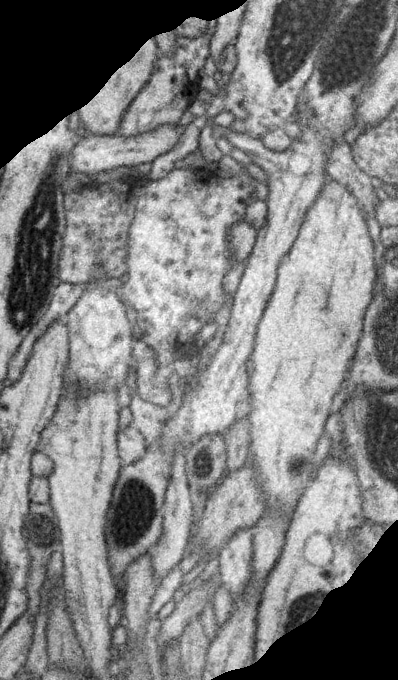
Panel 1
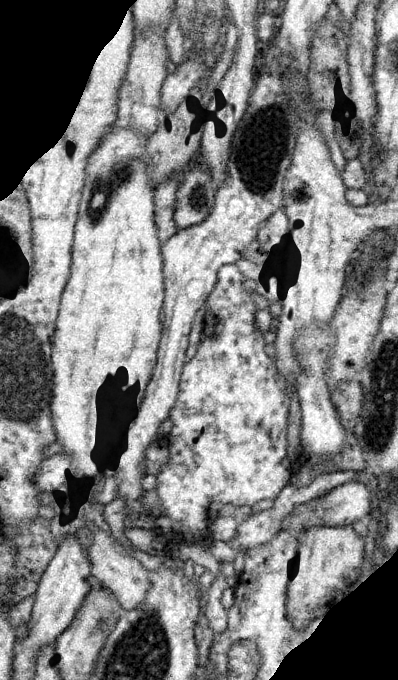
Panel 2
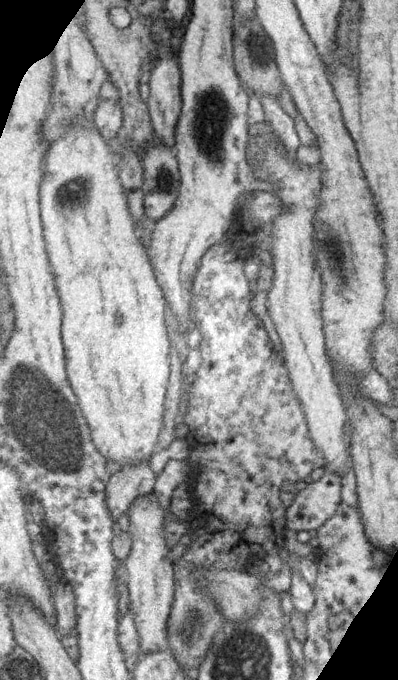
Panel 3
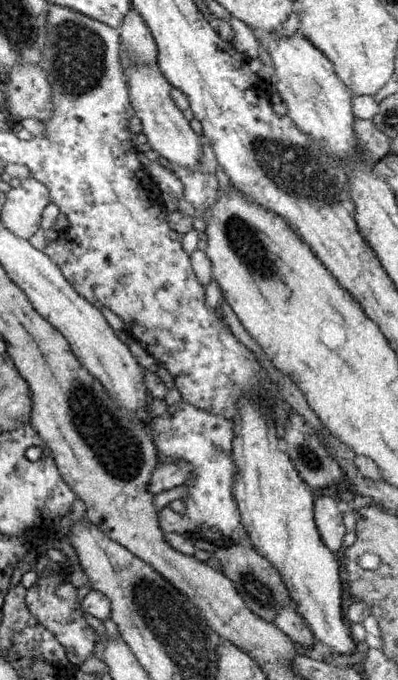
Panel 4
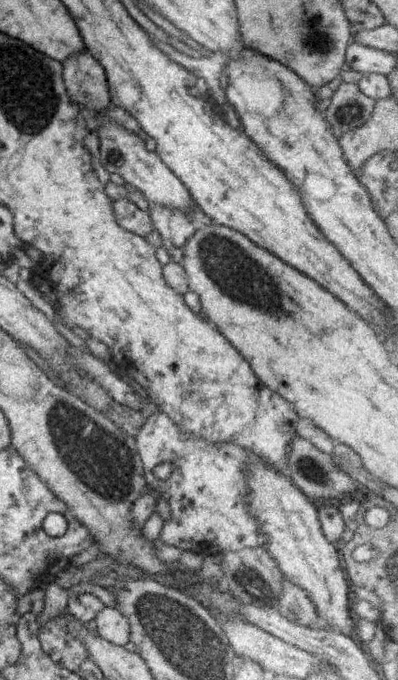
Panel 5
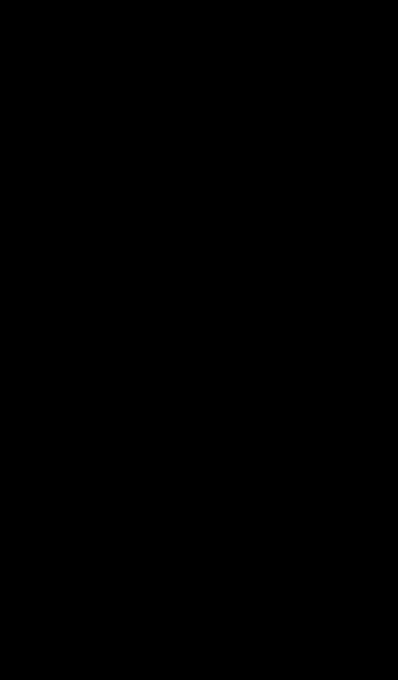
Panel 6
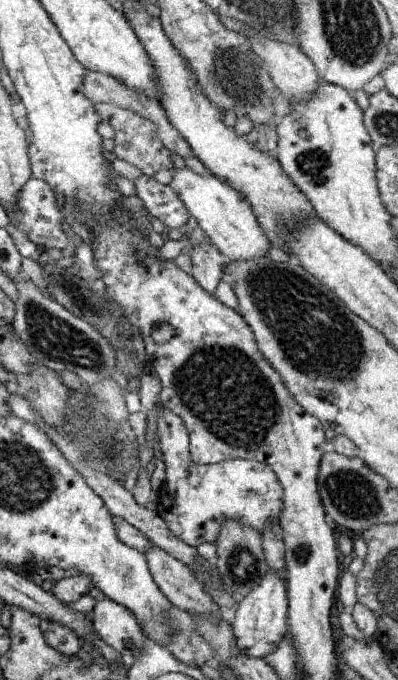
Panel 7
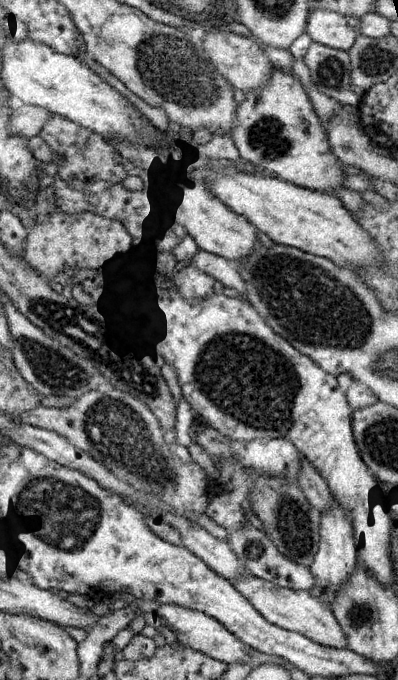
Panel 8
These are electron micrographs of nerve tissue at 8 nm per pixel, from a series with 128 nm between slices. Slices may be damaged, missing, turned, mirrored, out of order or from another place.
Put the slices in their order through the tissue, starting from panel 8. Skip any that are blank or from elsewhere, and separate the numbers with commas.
8, 7, 5, 4, 3, 2, 1

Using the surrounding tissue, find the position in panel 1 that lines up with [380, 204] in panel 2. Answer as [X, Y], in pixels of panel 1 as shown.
[14, 454]

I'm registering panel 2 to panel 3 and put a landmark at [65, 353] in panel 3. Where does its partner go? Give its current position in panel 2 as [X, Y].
[61, 319]

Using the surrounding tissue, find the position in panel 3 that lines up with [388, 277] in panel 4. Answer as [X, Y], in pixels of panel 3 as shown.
[14, 294]

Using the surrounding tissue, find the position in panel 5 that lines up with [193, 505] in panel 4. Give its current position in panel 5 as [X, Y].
[196, 517]

